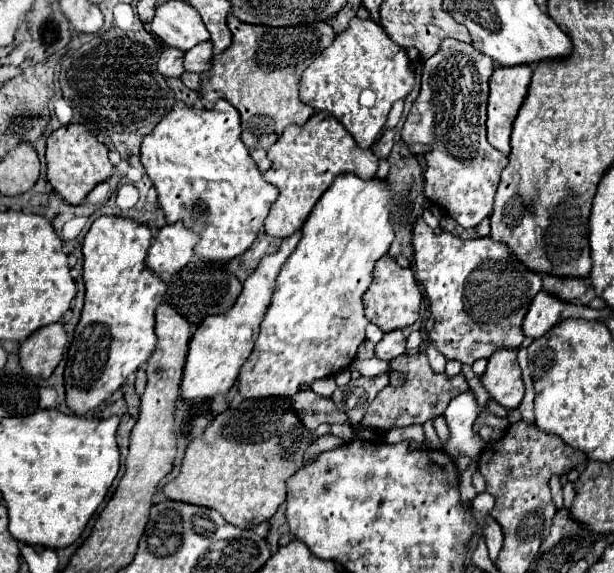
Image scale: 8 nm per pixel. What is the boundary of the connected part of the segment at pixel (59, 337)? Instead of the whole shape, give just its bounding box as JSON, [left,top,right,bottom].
[19,323,67,379]

